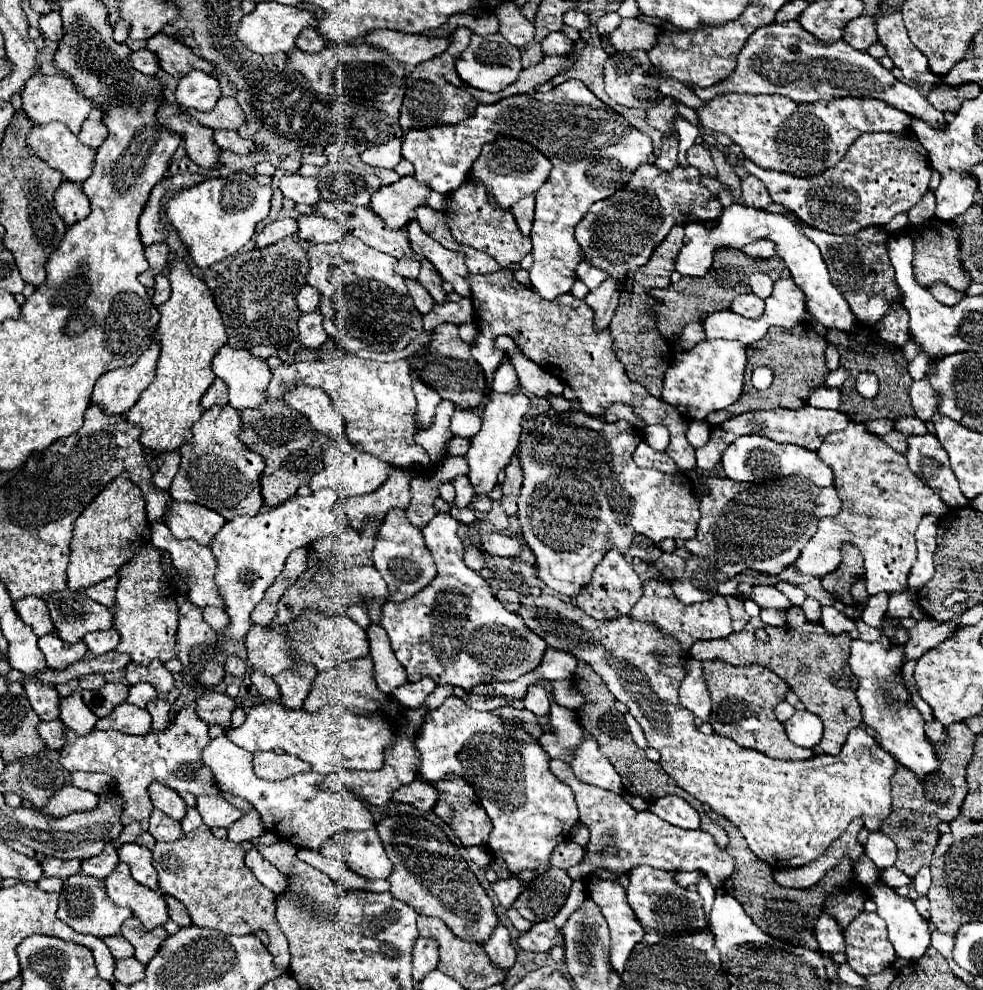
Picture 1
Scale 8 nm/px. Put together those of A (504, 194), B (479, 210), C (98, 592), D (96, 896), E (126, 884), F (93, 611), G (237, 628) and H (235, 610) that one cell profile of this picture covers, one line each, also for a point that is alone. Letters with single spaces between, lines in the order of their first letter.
A
B
C
D
E
F
G H

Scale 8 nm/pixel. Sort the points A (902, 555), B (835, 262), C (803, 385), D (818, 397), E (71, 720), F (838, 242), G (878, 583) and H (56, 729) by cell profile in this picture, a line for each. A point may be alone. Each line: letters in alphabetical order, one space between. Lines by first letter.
A G
B F
C
D
E
H

